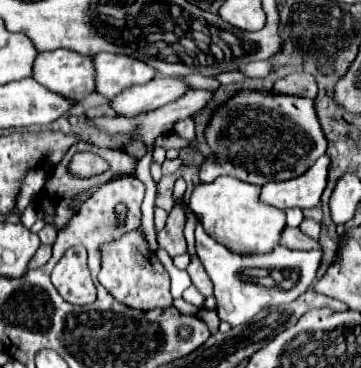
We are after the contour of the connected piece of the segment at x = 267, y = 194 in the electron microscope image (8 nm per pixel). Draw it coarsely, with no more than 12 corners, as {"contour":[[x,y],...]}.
{"contour":[[330,155],[304,175],[262,187],[274,207],[310,209],[328,183]]}

